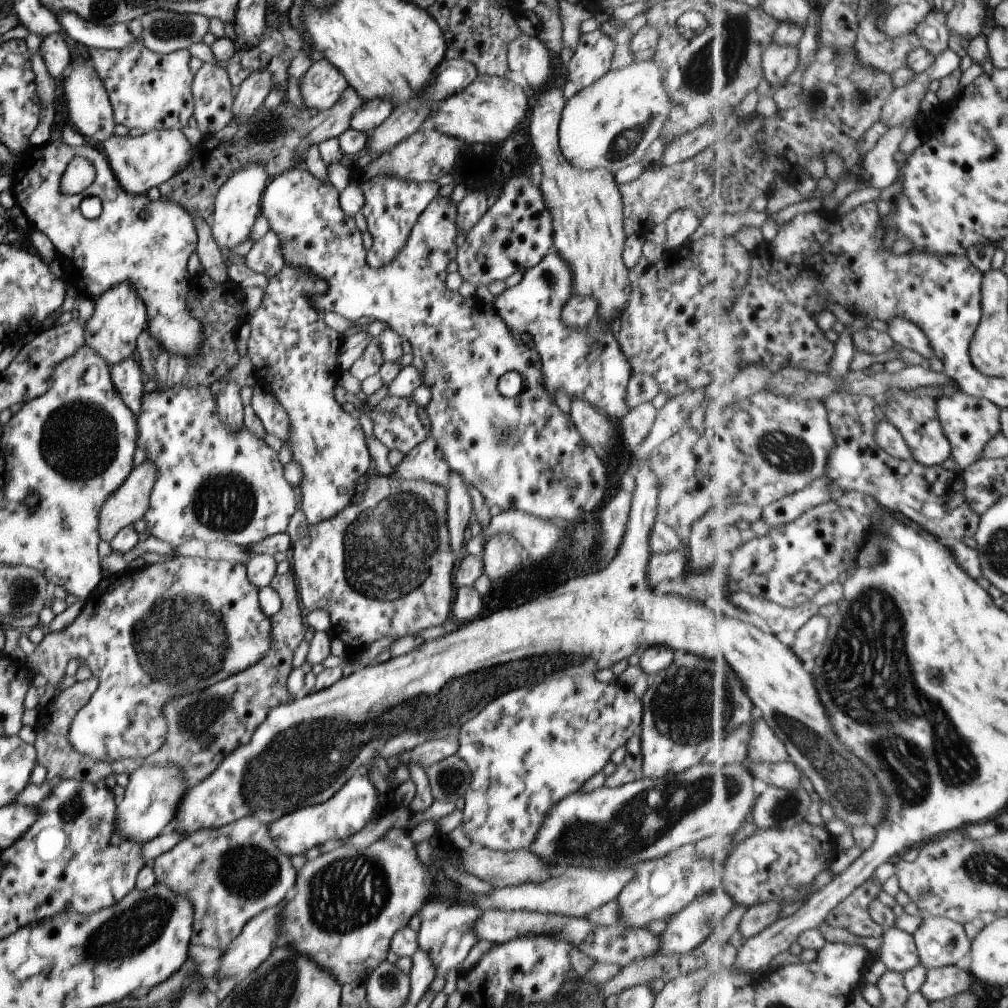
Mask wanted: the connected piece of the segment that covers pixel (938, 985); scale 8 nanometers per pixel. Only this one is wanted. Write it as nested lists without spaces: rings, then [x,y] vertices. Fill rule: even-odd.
[[[956,965],[932,969],[929,970],[928,982],[921,991],[932,1001],[946,1000],[971,990],[974,978],[970,971]]]

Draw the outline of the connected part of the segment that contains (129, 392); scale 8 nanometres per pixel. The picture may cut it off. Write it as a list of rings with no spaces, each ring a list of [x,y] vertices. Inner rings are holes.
[[[130,357],[124,362],[118,362],[110,368],[112,384],[118,391],[124,404],[130,408],[138,418],[142,412],[143,384],[140,376],[142,371],[136,357]]]

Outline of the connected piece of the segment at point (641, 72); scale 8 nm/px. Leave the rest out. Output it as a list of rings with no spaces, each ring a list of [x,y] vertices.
[[[654,59],[631,61],[622,70],[609,70],[598,82],[582,92],[569,95],[559,124],[559,145],[564,158],[580,170],[592,172],[603,168],[613,175],[618,170],[640,162],[670,114],[662,70]]]

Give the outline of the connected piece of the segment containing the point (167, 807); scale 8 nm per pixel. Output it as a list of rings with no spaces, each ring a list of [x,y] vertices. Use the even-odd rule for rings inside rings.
[[[178,766],[164,768],[138,767],[134,774],[129,774],[129,784],[125,787],[125,796],[116,806],[116,830],[124,840],[144,844],[156,838],[178,814],[182,796],[186,794],[184,772]]]

